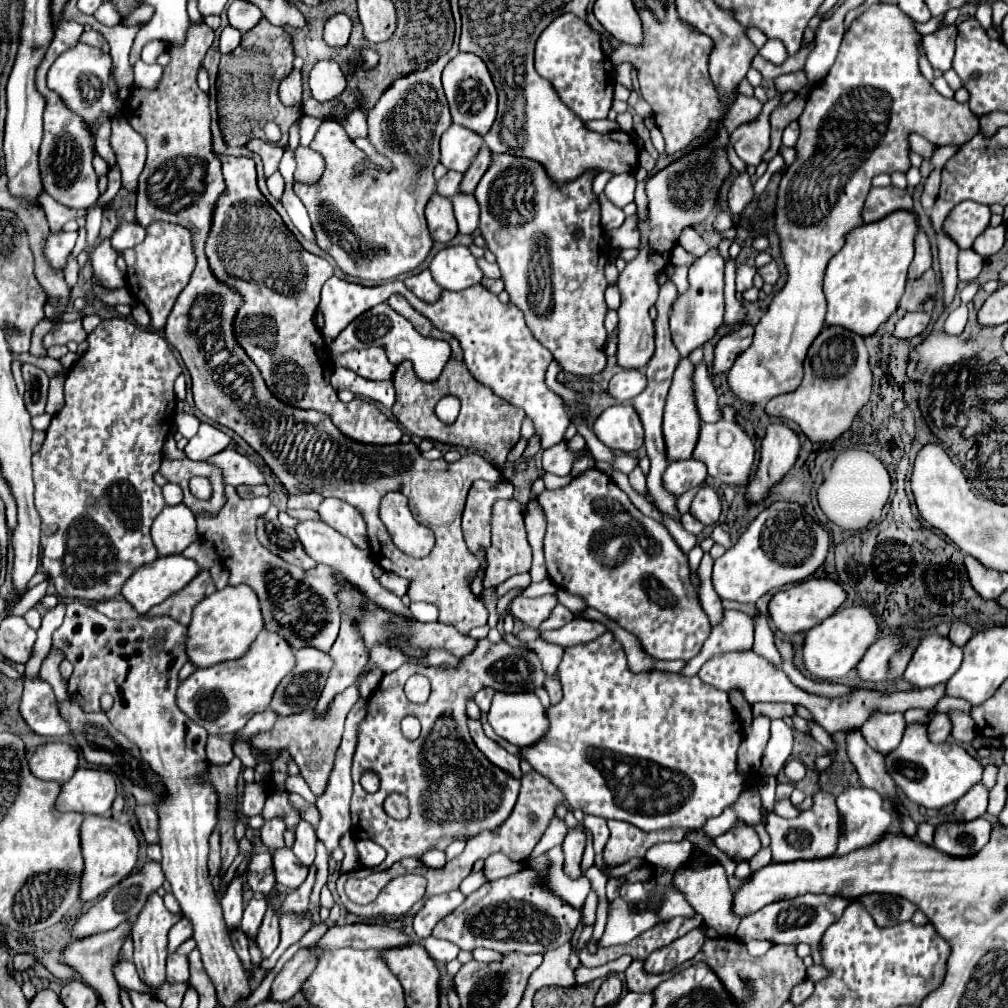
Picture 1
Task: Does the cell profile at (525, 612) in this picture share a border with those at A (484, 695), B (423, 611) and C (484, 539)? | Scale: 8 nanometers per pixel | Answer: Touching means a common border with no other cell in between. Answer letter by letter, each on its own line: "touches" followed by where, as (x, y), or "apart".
A: apart
B: apart
C: apart

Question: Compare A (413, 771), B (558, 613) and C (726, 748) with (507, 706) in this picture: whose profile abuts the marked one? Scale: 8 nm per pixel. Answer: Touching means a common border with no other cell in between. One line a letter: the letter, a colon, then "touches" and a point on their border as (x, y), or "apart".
A: touches (517, 691)
B: apart
C: touches (541, 733)

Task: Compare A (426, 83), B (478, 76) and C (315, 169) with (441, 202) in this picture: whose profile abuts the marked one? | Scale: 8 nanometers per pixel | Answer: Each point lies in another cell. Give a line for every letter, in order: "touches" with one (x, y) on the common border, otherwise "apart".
A: touches (425, 218)
B: apart
C: apart

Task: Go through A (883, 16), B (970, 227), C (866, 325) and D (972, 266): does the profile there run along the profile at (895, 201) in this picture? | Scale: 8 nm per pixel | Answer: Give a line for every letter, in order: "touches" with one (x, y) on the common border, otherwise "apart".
A: touches (863, 204)
B: apart
C: touches (890, 214)
D: apart

